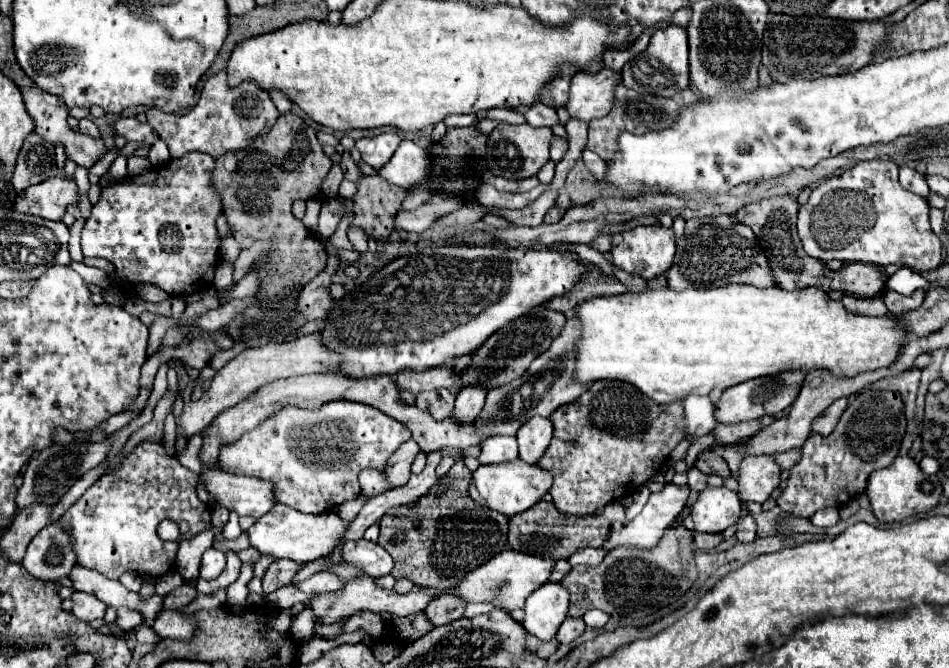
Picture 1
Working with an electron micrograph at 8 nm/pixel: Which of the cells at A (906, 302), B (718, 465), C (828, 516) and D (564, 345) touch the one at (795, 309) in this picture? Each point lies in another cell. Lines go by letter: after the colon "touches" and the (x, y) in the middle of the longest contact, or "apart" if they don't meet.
A: touches (892, 313)
B: apart
C: apart
D: touches (576, 352)

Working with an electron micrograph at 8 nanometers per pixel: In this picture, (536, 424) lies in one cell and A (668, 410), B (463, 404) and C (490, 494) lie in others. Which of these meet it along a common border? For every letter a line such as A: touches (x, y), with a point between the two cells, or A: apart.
A: touches (550, 439)
B: apart
C: touches (525, 461)

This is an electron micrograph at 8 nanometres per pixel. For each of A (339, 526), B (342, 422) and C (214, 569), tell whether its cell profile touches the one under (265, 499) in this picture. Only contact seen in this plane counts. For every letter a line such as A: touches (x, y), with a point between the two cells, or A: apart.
A: touches (268, 511)
B: touches (256, 477)
C: apart

